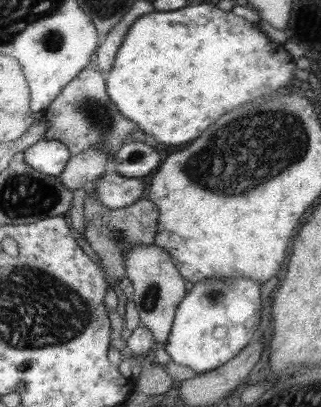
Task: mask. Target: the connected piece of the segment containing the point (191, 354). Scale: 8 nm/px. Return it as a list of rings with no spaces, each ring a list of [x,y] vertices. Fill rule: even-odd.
[[[207,278],[198,284],[192,284],[193,289],[189,291],[188,298],[180,304],[176,313],[176,321],[173,322],[171,337],[168,338],[165,350],[171,359],[179,365],[190,367],[193,371],[211,371],[219,369],[224,363],[235,358],[237,353],[245,349],[252,338],[258,333],[257,325],[261,323],[261,285],[257,280],[243,278]]]

